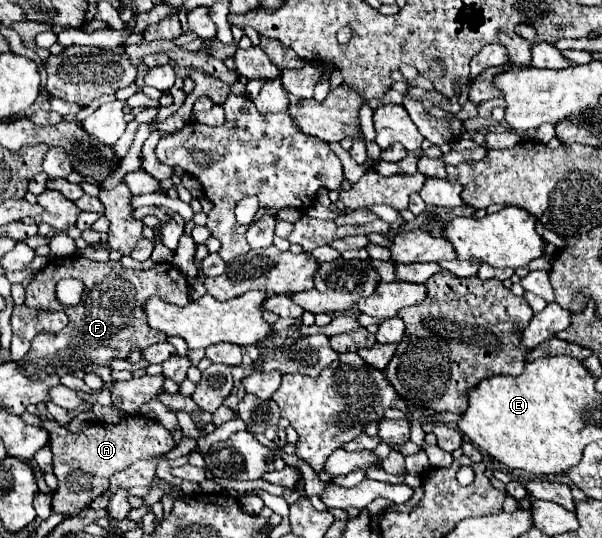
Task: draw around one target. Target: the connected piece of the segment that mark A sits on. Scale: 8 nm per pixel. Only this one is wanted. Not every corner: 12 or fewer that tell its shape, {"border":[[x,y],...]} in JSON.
{"border":[[126,416],[74,434],[48,420],[58,488],[76,516],[114,472],[174,448],[160,422]]}

